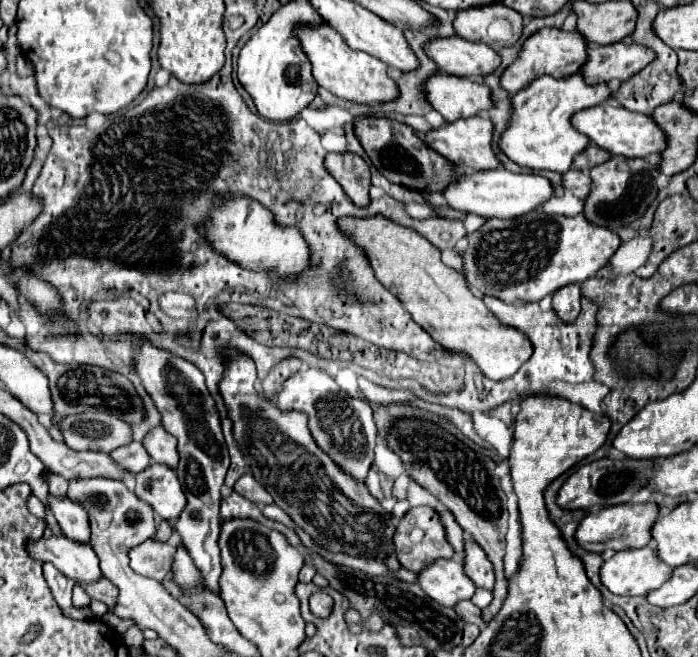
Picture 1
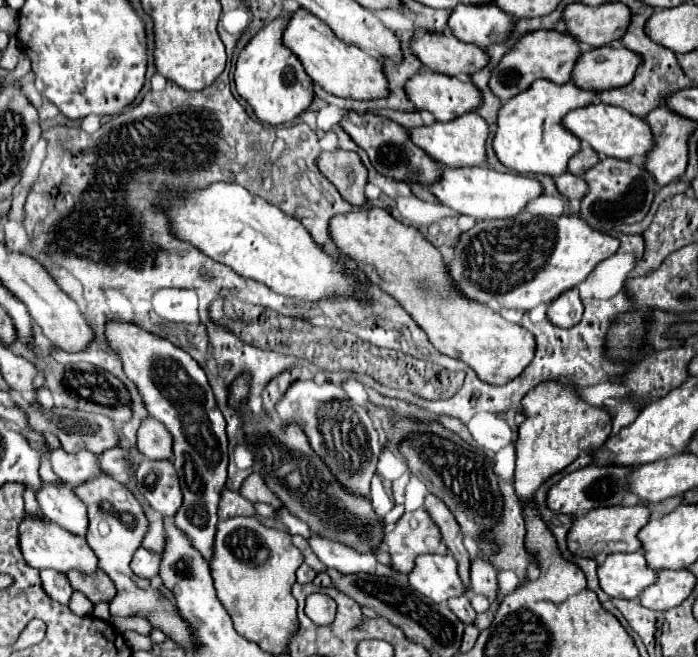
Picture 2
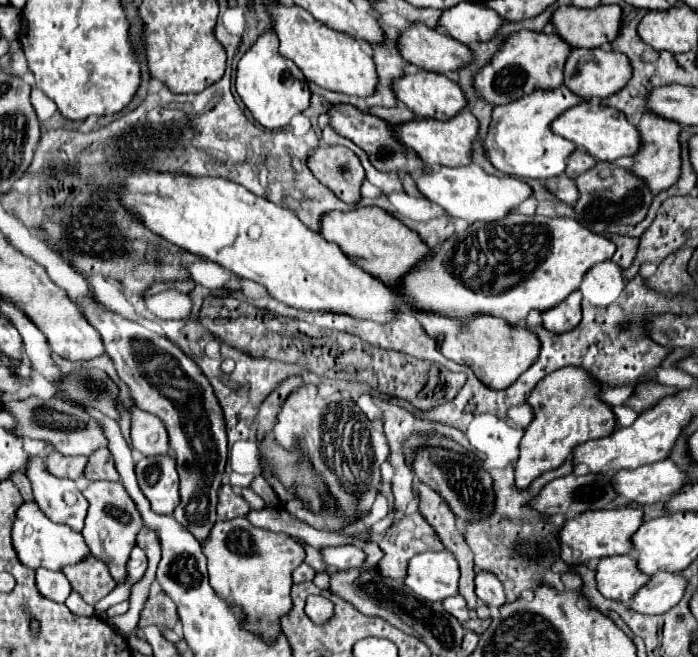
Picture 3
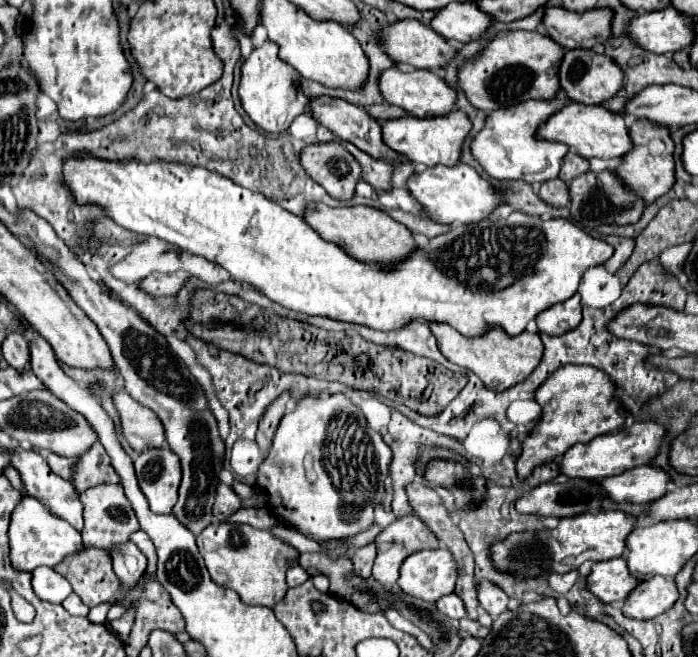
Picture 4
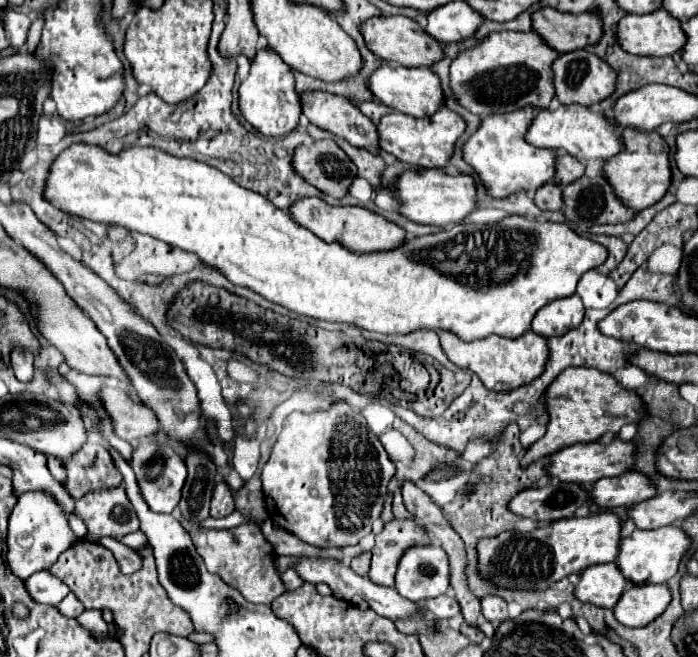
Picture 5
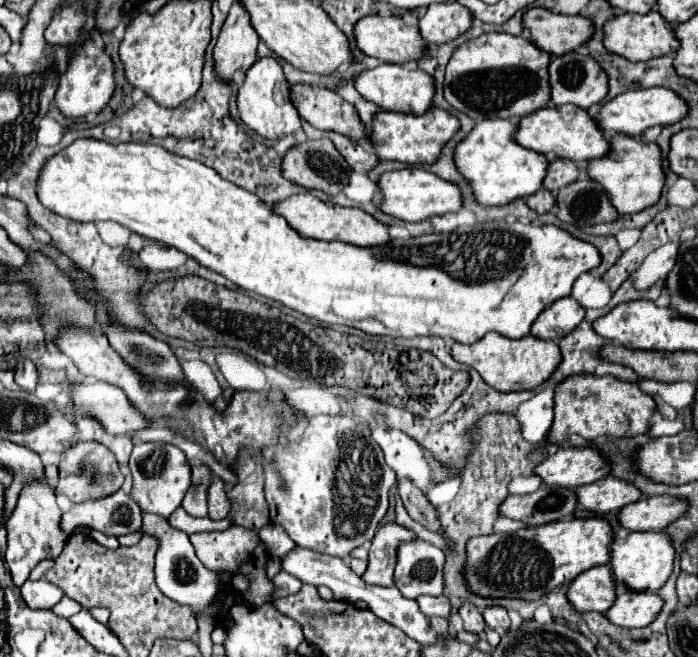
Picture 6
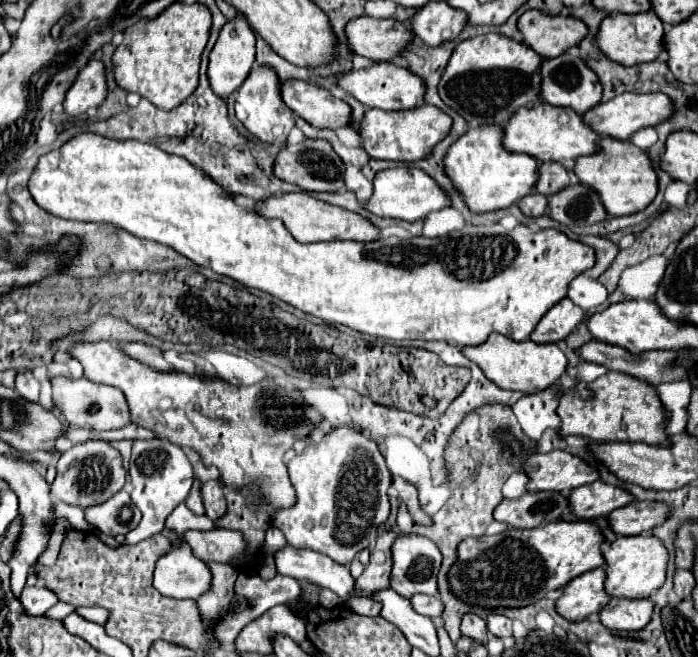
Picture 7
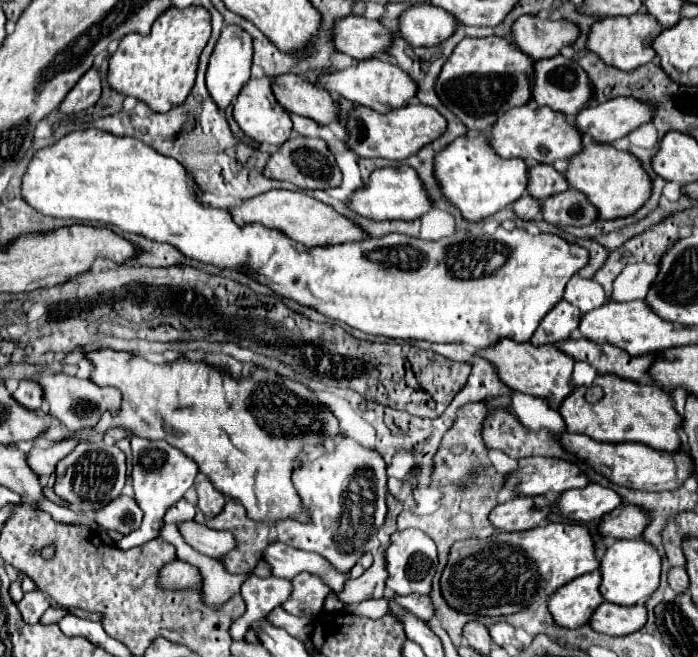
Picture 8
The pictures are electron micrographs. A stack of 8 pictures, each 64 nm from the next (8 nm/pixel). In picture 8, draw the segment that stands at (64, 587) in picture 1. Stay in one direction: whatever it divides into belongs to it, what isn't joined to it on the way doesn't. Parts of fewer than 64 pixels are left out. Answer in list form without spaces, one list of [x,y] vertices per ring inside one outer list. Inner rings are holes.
[[[34,590],[34,592],[24,594],[24,598],[18,604],[18,610],[26,624],[36,624],[40,616],[48,610],[48,606],[50,606],[50,598],[44,592]]]

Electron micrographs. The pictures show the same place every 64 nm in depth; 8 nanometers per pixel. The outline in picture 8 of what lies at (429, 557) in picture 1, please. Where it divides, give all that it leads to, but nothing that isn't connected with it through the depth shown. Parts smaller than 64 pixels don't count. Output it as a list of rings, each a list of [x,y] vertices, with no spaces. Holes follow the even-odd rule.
[[[380,546],[380,550],[376,550],[374,554],[374,564],[356,580],[350,580],[344,584],[344,588],[336,594],[338,602],[342,602],[344,606],[354,604],[354,602],[362,602],[368,598],[382,598],[384,596],[384,582],[386,582],[386,566],[384,566],[384,550],[386,546]]]

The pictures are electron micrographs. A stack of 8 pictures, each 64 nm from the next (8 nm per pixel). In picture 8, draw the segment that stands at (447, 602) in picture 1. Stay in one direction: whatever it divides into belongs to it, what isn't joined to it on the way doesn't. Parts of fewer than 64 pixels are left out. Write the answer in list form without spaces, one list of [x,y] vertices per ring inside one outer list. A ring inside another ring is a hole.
[[[408,528],[402,532],[394,532],[390,536],[390,546],[384,552],[384,560],[386,560],[386,570],[388,570],[386,586],[392,592],[400,596],[406,596],[412,592],[418,592],[418,594],[430,592],[430,584],[438,566],[438,556],[436,556],[436,544],[422,530]]]

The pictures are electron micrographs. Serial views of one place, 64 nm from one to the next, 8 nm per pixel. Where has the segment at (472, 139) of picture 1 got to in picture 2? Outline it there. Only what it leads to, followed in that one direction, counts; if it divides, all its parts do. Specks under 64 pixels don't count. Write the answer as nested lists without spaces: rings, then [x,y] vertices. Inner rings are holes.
[[[468,112],[450,122],[434,122],[428,126],[410,128],[408,136],[418,148],[422,148],[432,160],[436,160],[442,166],[460,168],[460,166],[484,166],[486,164],[484,158],[486,158],[488,124],[476,112]]]

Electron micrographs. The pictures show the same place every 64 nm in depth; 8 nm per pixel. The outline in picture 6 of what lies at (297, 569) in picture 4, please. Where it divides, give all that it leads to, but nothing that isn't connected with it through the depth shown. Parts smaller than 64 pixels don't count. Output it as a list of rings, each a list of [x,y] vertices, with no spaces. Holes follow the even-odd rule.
[[[278,572],[274,578],[272,578],[272,584],[276,588],[274,596],[270,598],[270,602],[278,600],[278,598],[284,598],[284,596],[290,596],[290,594],[296,594],[300,588],[302,588],[302,582],[296,580],[294,576],[286,574],[286,572]]]

